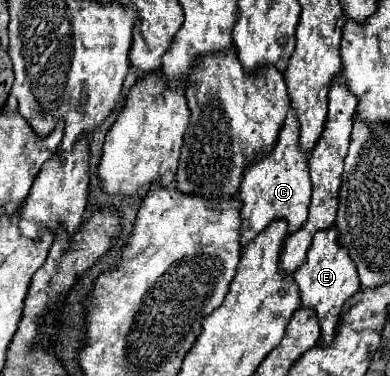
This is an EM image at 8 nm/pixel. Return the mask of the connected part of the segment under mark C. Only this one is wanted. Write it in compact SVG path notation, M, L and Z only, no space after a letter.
M288 112L286 124L278 134L278 144L274 146L274 152L270 152L270 156L262 156L258 164L250 164L250 168L246 168L246 176L242 178L238 192L238 198L242 202L242 246L276 218L288 220L290 232L296 232L298 226L306 222L312 196L308 156L308 152L298 150L298 120L294 120L294 112Z

